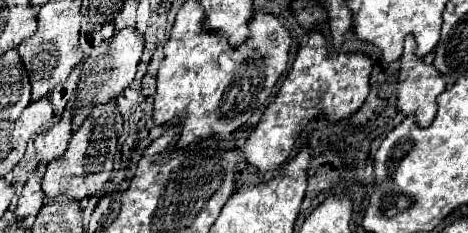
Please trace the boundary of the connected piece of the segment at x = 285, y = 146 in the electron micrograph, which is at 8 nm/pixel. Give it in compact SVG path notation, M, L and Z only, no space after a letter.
M315 29L305 47L299 49L297 59L281 85L281 91L267 107L259 125L253 129L245 143L245 159L261 173L277 169L287 161L295 141L295 127L303 127L311 117L325 113L327 119L337 121L355 113L369 93L369 73L373 61L367 53L341 53L331 51L325 35Z

